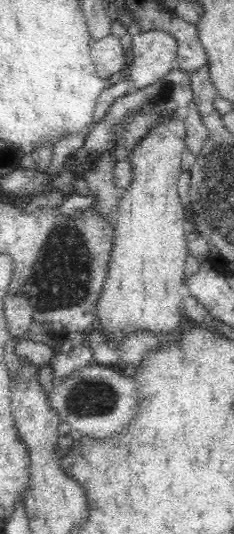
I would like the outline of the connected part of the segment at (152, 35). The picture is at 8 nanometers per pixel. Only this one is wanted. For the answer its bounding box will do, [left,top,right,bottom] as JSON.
[127,30,176,90]

